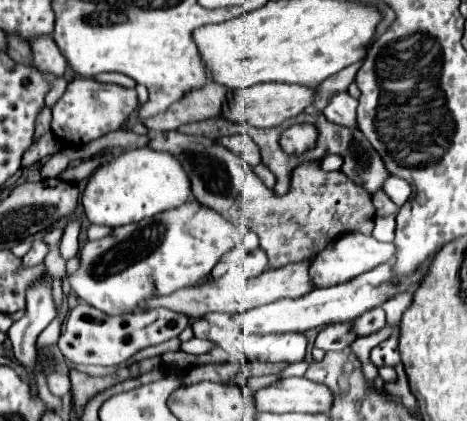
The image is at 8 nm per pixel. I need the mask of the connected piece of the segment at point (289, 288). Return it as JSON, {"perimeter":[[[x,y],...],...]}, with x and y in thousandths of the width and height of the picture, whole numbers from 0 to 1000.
{"perimeter":[[[638,620],[638,625],[621,625],[595,639],[570,639],[557,658],[531,663],[531,658],[505,658],[501,648],[484,648],[471,663],[450,663],[450,672],[441,667],[437,677],[424,677],[415,686],[390,686],[377,691],[360,705],[325,705],[325,715],[317,715],[317,724],[308,724],[308,734],[325,734],[325,729],[355,729],[368,734],[377,743],[394,743],[403,753],[437,753],[445,739],[475,739],[475,743],[527,743],[544,729],[570,724],[570,720],[587,720],[595,710],[634,710],[634,705],[651,705],[664,691],[677,686],[677,677],[668,672],[664,653],[660,653],[660,634],[664,620]]]}

